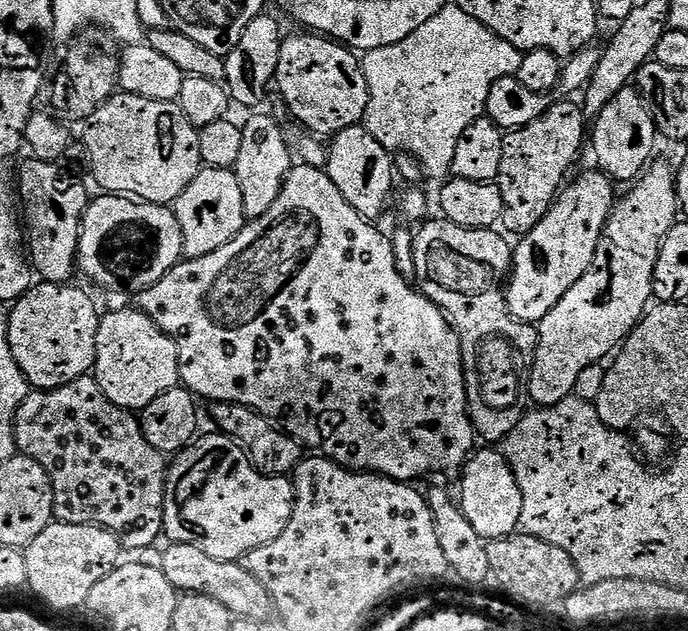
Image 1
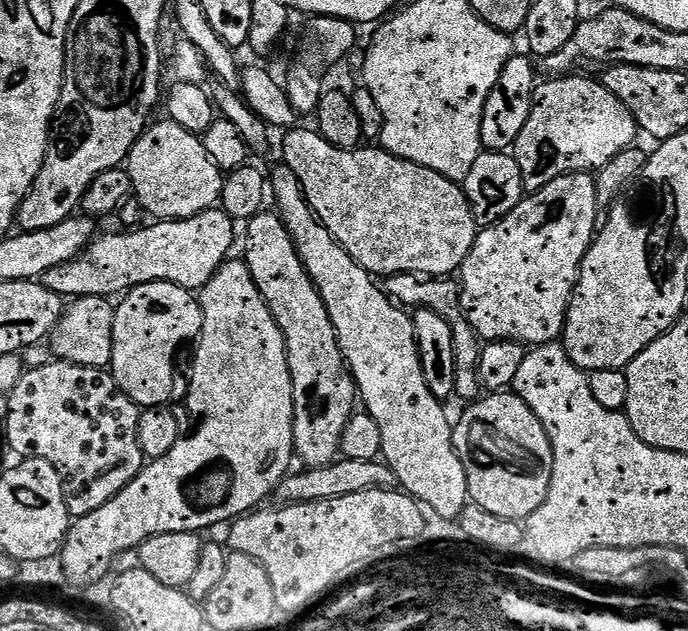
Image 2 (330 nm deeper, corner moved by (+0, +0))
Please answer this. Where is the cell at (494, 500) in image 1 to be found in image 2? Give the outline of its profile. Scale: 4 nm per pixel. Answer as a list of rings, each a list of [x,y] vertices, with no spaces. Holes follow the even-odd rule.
[[[511,390],[481,395],[480,399],[471,401],[465,408],[468,409],[461,414],[460,421],[458,419],[455,421],[452,429],[452,441],[456,447],[458,458],[466,470],[469,501],[482,506],[482,510],[490,510],[490,514],[498,514],[498,518],[510,518],[521,522],[527,520],[530,514],[534,514],[534,510],[538,510],[538,506],[542,506],[542,502],[546,502],[546,494],[550,490],[550,478],[554,466],[554,454],[550,446],[550,438],[546,434],[542,422],[538,422],[538,414],[534,414],[534,410],[530,410],[530,406],[526,406],[526,402],[522,402],[522,398],[518,398],[516,393]]]

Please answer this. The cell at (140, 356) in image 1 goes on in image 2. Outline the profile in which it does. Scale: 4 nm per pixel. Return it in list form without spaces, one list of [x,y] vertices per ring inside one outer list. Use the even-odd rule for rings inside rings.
[[[159,280],[130,289],[119,303],[114,314],[112,377],[141,409],[167,405],[176,384],[176,351],[187,340],[195,341],[202,330],[200,301],[189,289]]]

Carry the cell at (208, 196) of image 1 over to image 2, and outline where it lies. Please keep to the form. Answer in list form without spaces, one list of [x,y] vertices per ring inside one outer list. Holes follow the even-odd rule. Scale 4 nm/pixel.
[[[214,207],[194,218],[152,222],[149,228],[140,228],[137,232],[97,235],[79,256],[62,266],[54,266],[54,270],[46,270],[46,274],[40,276],[39,283],[65,298],[116,298],[132,288],[159,280],[189,290],[199,290],[212,281],[216,271],[229,259],[231,252],[228,251],[236,240],[235,227],[237,225],[232,217],[219,207]]]

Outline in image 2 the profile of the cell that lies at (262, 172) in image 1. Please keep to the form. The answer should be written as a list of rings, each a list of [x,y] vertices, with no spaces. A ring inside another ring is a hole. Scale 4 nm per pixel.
[[[275,210],[259,212],[253,220],[247,221],[246,228],[248,228],[248,237],[244,240],[242,259],[247,264],[254,278],[254,286],[258,286],[270,314],[274,314],[274,322],[278,322],[286,342],[286,354],[294,390],[294,452],[299,459],[301,456],[305,460],[303,463],[307,467],[321,468],[341,455],[342,433],[358,408],[356,382],[348,371],[348,365],[344,363],[334,322],[330,322],[330,314],[322,302],[320,291],[309,278],[308,271],[304,269],[298,250],[294,246],[294,238],[288,227],[284,225],[280,213]]]

